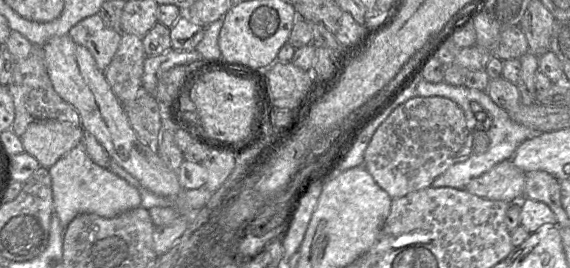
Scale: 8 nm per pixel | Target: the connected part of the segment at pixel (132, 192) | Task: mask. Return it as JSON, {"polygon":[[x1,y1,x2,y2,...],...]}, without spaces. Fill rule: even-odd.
{"polygon":[[82,141,49,168,54,211,63,228,80,214,95,214,113,218,141,206,139,191,108,169,95,164]]}

